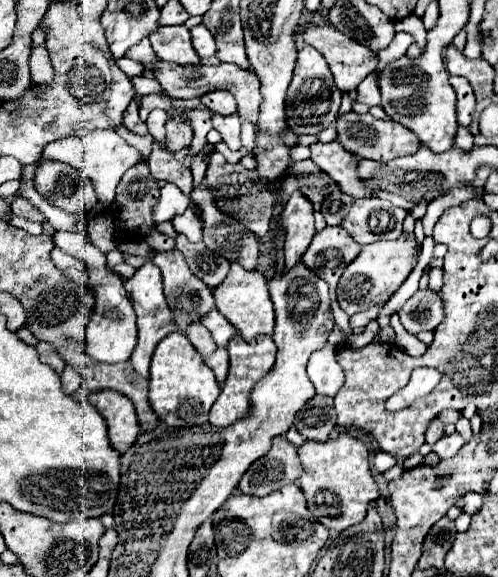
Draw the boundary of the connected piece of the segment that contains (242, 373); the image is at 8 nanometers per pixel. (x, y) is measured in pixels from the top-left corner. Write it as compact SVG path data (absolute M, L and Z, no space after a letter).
M236 334L228 344L228 354L230 354L230 372L228 372L228 378L222 386L218 400L214 402L214 406L210 410L210 424L216 428L226 428L238 420L248 418L248 414L252 412L252 404L250 404L252 388L256 386L256 382L262 376L266 376L266 372L274 364L276 344L274 344L272 336L258 336L254 344L248 344L240 334Z

